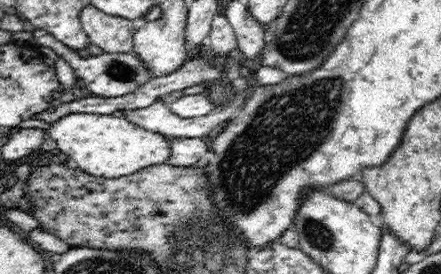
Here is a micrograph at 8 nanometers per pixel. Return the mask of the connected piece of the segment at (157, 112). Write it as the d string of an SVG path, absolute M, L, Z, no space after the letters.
M156 101L146 108L124 112L126 119L145 130L165 136L166 139L200 138L204 139L214 128L226 121L226 112L214 107L210 114L192 118L177 116L171 112L169 105Z

